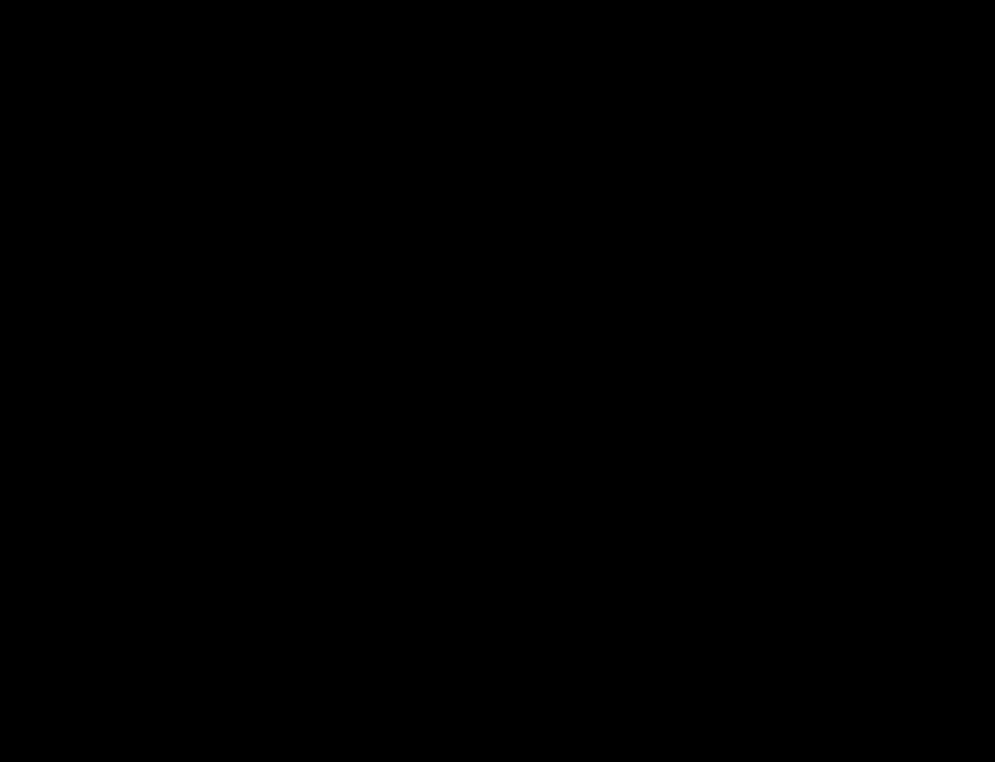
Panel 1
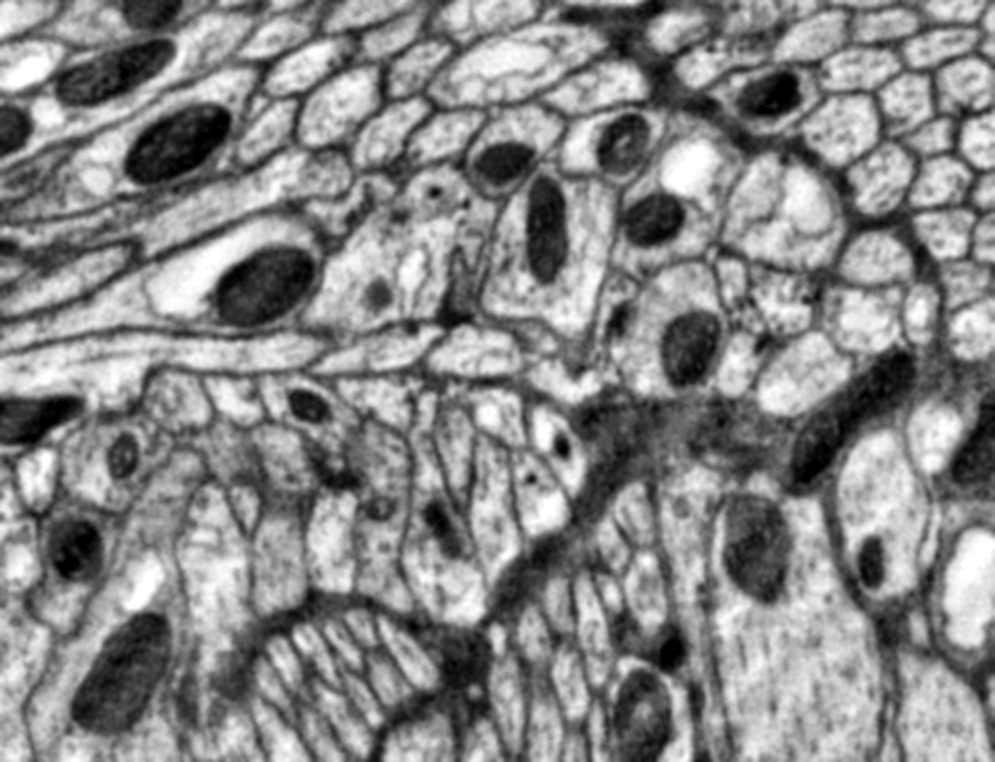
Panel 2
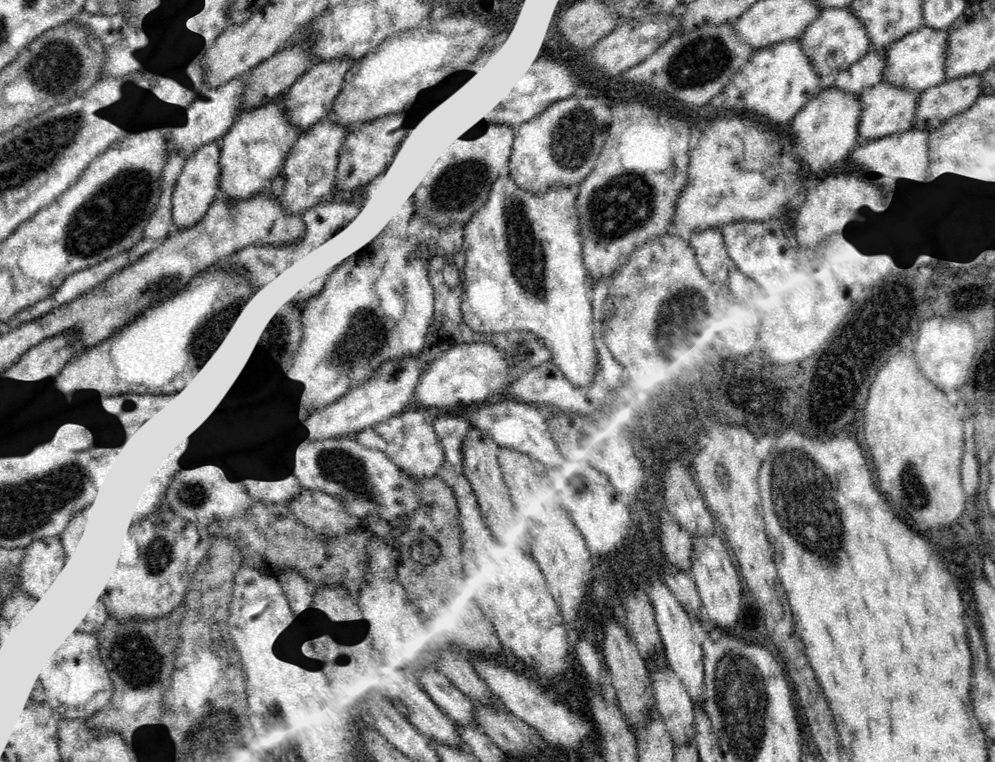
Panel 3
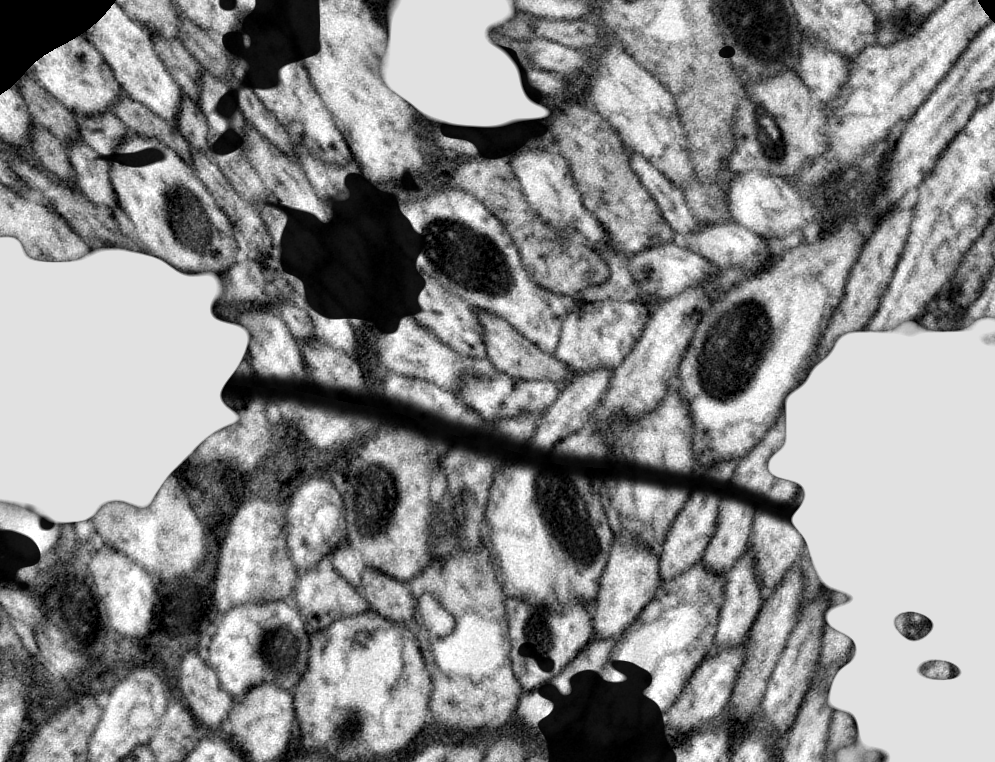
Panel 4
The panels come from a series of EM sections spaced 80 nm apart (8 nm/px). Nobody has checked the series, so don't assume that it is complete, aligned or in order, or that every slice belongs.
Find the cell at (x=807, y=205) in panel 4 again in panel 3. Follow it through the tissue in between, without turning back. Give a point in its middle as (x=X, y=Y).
(x=207, y=491)

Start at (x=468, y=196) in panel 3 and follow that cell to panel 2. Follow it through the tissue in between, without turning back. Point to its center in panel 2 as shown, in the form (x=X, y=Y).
(x=507, y=148)

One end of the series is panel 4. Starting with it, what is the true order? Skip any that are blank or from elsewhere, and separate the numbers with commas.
4, 2, 3

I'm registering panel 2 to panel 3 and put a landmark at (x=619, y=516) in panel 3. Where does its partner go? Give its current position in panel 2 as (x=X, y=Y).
(x=569, y=527)

